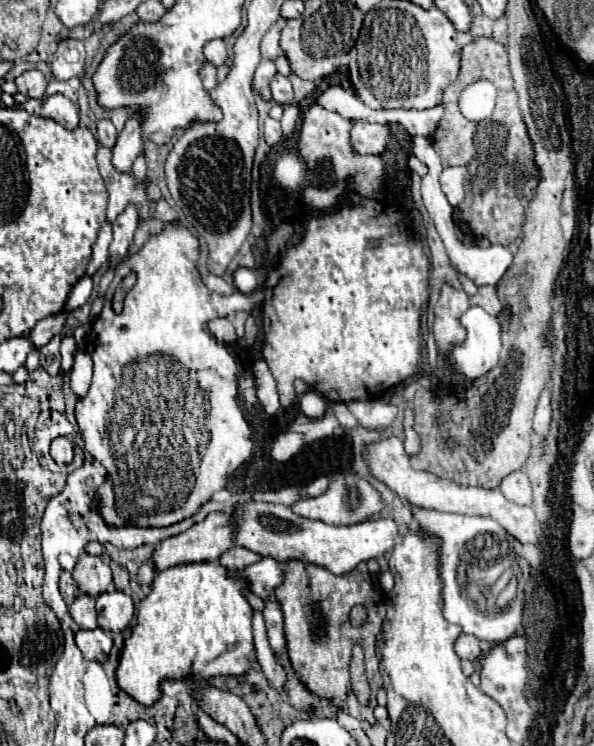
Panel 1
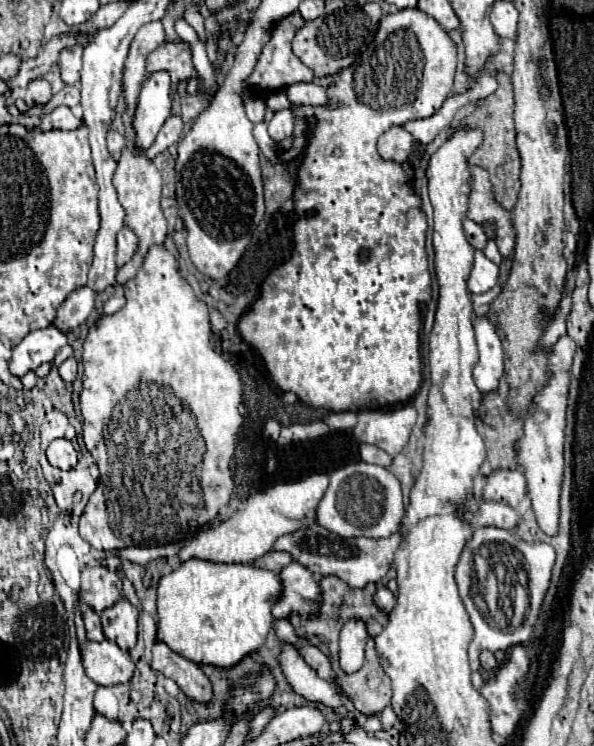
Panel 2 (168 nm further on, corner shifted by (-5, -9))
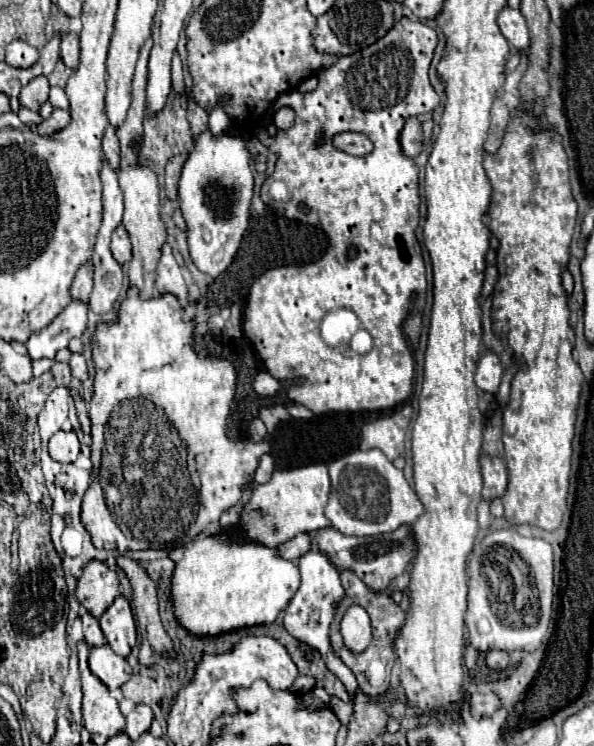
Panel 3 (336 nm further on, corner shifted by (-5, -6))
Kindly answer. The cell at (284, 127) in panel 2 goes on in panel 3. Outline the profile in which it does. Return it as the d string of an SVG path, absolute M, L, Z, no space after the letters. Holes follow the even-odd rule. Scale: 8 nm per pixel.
M279 108L273 116L273 124L277 126L277 130L287 130L293 126L293 120L295 120L295 114L291 108Z

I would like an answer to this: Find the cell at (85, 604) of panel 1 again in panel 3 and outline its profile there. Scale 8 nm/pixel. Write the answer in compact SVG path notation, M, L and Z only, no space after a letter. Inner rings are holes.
M87 610L81 612L81 620L83 620L83 630L85 630L85 642L89 646L103 646L107 640L101 632L101 626L97 622L97 618L93 618Z

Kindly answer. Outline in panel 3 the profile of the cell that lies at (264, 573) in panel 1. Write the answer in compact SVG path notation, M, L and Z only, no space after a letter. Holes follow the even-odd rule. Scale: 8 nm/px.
M309 550L307 554L303 554L303 558L299 558L299 574L301 574L301 586L299 590L295 592L295 596L291 598L289 606L285 608L285 630L301 640L301 642L307 642L309 646L313 646L315 650L319 650L319 654L323 656L327 668L345 684L347 692L350 695L350 699L353 701L355 698L355 690L357 690L357 682L355 682L355 676L351 674L351 670L333 654L331 650L331 644L329 644L329 624L333 620L333 604L337 600L343 598L345 590L341 586L341 580L339 580L339 570L329 562L329 558L317 550Z

